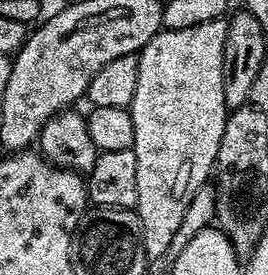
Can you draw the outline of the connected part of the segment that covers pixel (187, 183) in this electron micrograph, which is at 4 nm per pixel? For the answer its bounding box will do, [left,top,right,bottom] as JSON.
[129,17,228,259]

